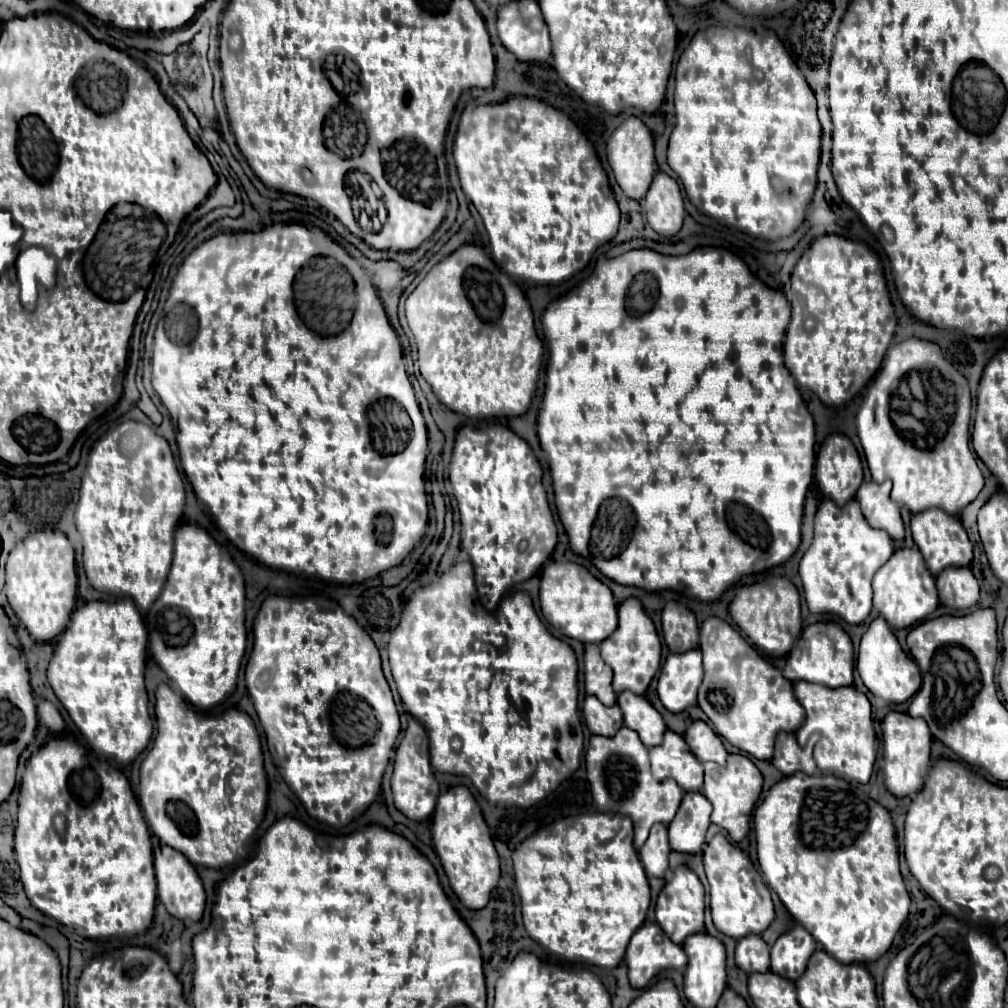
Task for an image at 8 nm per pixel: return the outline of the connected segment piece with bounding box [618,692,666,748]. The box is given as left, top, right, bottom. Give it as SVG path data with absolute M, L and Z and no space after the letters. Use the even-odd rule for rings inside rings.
M622 692L618 694L618 706L624 714L624 726L636 730L644 746L652 748L662 742L666 724L658 710L644 696L638 696L634 692Z

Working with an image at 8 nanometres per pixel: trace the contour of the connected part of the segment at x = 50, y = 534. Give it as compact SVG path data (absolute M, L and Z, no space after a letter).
M36 530L14 546L6 560L4 592L34 640L48 642L56 638L66 628L76 604L74 548L66 534L60 530Z

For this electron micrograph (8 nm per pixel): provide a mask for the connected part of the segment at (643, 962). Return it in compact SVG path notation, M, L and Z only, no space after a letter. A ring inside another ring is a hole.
M644 922L632 934L624 960L634 988L644 988L652 976L666 968L686 968L686 952L680 944L670 942L656 922Z

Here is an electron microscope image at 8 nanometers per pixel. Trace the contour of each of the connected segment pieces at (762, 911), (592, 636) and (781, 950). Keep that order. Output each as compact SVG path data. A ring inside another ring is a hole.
M716 834L704 848L704 870L710 884L710 910L714 926L732 938L762 934L774 920L774 904L748 854L734 846L724 834Z
M548 562L540 574L540 610L548 624L560 630L568 638L580 642L602 642L608 638L616 626L616 602L606 584L594 578L584 566L576 562Z
M794 926L774 942L770 954L772 956L770 970L788 980L798 980L806 970L806 964L814 950L816 942L812 934L802 926Z

